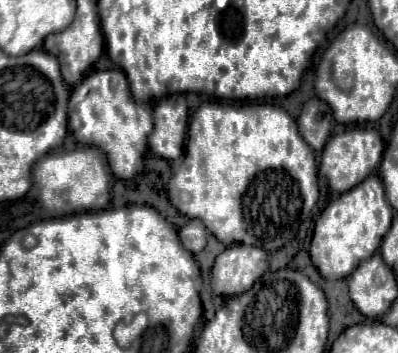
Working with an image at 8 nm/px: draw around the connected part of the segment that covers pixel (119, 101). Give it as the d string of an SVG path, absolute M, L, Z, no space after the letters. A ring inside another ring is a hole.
M121 69L98 70L73 87L69 99L69 129L79 143L99 147L107 155L115 177L131 179L143 168L153 115L148 105L133 101L127 77Z

